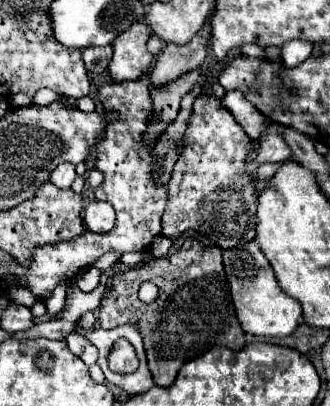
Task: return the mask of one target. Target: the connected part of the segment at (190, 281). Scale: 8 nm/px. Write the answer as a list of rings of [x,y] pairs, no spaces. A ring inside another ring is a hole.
[[[187,238],[183,248],[167,258],[153,258],[141,266],[117,272],[111,286],[103,292],[99,306],[99,326],[115,328],[135,324],[143,336],[149,370],[157,386],[171,386],[179,368],[201,356],[213,346],[241,350],[245,334],[237,322],[231,302],[229,282],[223,272],[223,258],[217,246],[203,246]],[[141,282],[153,282],[159,288],[155,302],[145,304],[137,298]]]

